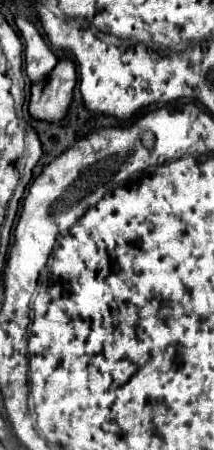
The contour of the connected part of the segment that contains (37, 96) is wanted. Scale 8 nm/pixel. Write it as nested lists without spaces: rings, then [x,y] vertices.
[[[61,58],[45,80],[33,82],[29,114],[47,122],[61,120],[71,104],[73,86],[75,66],[69,58]]]

